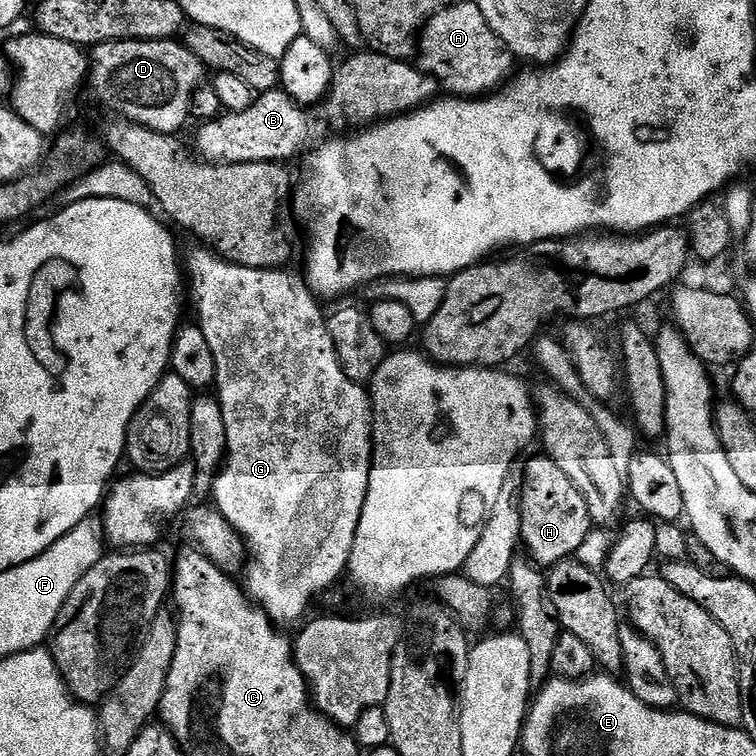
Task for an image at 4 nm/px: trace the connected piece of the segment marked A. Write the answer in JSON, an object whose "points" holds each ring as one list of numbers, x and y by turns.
{"points":[[474,2,453,3,451,8,436,13,422,32,422,47,418,52,418,67,442,85,445,93,456,98,480,98,509,83,513,75,514,57,490,30,482,10]]}

